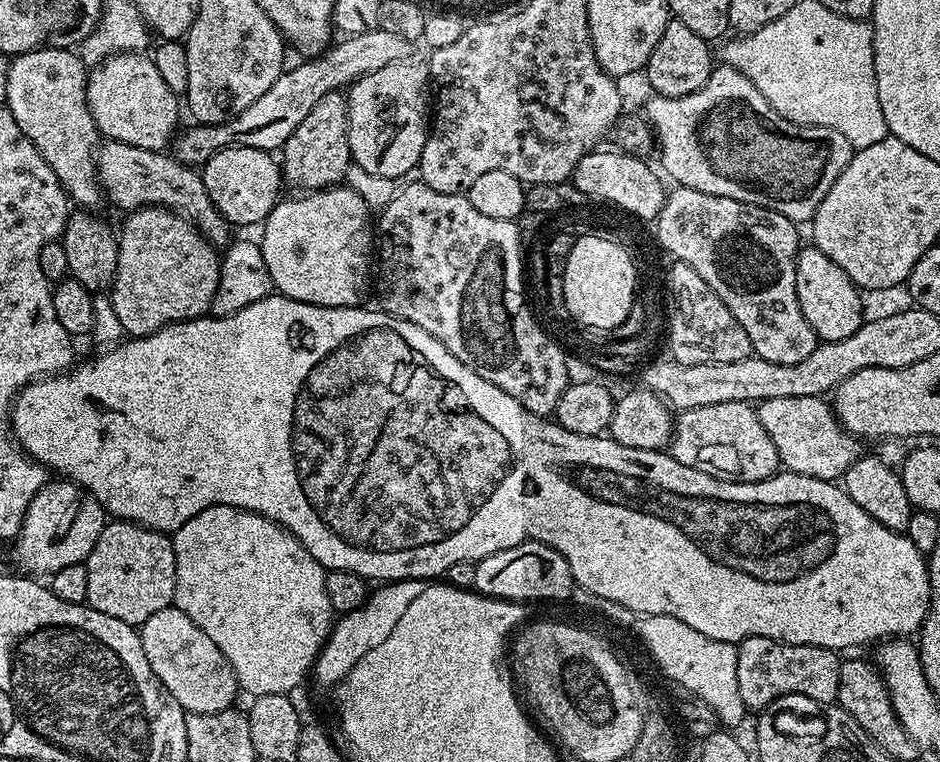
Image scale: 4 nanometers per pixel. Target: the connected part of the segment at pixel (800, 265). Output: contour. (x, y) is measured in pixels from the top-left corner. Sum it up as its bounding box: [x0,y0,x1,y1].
[796,246,866,341]

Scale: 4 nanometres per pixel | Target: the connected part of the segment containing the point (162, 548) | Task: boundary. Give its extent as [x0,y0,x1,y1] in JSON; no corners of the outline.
[86,519,176,626]

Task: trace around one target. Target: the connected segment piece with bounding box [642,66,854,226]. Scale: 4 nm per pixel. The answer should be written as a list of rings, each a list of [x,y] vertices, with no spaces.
[[[727,66],[713,67],[710,78],[706,78],[706,86],[694,90],[694,94],[686,94],[682,98],[666,98],[665,96],[653,95],[651,99],[652,101],[642,109],[642,112],[648,123],[652,125],[652,131],[658,141],[658,152],[660,148],[661,165],[659,164],[659,167],[662,172],[662,167],[664,167],[665,173],[663,172],[663,175],[669,181],[671,181],[670,179],[676,180],[672,182],[675,182],[679,187],[698,190],[702,194],[734,198],[738,202],[746,202],[759,208],[774,210],[778,214],[790,218],[798,226],[807,225],[811,221],[812,215],[815,214],[822,202],[822,198],[826,198],[826,194],[830,194],[830,186],[834,186],[834,182],[838,182],[838,174],[842,174],[842,170],[846,170],[854,151],[852,143],[842,134],[838,134],[838,130],[830,130],[826,126],[799,124],[782,114],[778,114],[778,110],[774,110],[774,106],[770,106],[770,102],[766,102],[766,98],[762,98],[758,86],[754,86],[754,82],[750,82],[750,78],[746,74]]]

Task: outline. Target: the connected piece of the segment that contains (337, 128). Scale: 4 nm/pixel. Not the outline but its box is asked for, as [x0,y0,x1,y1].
[282,91,353,190]

